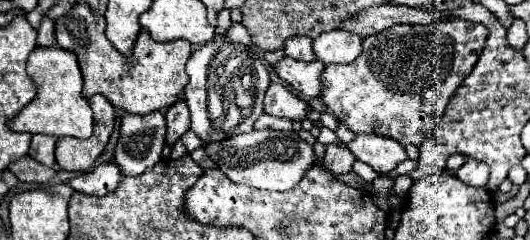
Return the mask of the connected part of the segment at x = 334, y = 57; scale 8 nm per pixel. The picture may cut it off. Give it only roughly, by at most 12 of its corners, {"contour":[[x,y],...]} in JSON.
{"contour":[[344,29],[314,39],[318,61],[352,63],[362,37]]}

